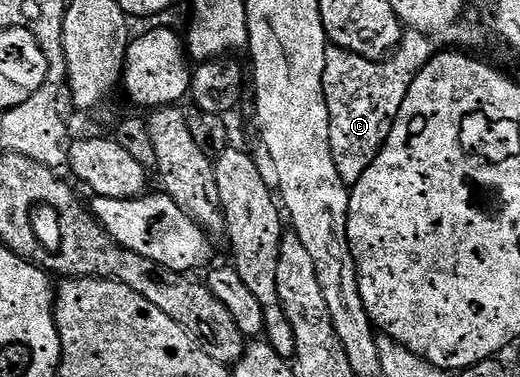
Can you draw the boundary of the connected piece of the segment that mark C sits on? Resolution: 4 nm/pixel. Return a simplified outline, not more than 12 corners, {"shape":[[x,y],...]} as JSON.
{"shape":[[408,31],[378,61],[326,51],[334,167],[362,179],[434,56]]}

